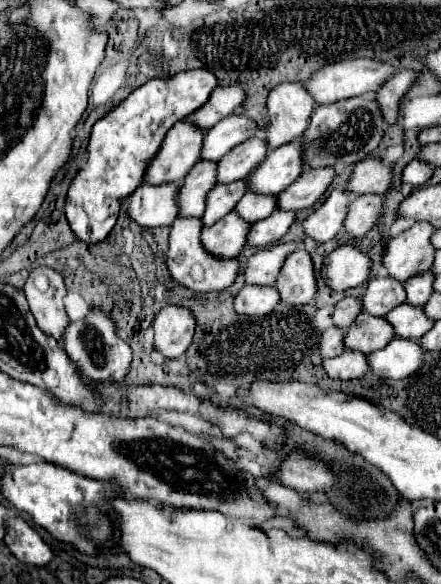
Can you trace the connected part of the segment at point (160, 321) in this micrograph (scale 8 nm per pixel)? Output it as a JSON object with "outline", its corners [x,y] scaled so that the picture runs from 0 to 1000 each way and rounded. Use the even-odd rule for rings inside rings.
{"outline":[[[376,522],[349,543],[349,601],[390,618],[422,604],[440,574],[440,539],[422,526]]]}

